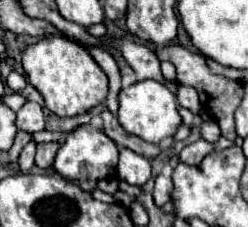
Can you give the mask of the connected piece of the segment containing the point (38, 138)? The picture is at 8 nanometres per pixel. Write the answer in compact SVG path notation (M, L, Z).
M43 130L43 132L35 132L33 134L33 140L35 142L53 142L59 141L64 136L68 136L70 132L47 132L47 130Z

